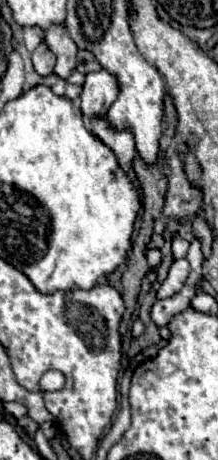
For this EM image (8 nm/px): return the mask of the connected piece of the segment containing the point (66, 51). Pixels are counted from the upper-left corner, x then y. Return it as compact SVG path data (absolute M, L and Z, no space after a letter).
M61 24L51 26L45 32L45 44L49 46L49 50L57 56L57 64L53 74L67 80L71 76L71 72L75 70L75 56L77 56L77 46L75 42L69 38L67 28Z

